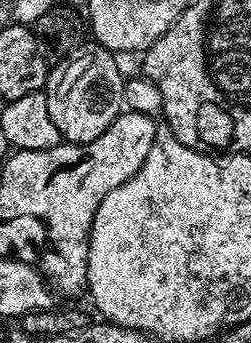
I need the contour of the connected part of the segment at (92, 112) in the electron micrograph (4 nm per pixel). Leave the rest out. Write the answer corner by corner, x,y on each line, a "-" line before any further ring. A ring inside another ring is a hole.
89,41
50,68
43,88
47,109
66,142
83,144
95,141
95,137
102,135
121,115
125,107
126,76
121,75
117,59
114,52
100,47
96,41

